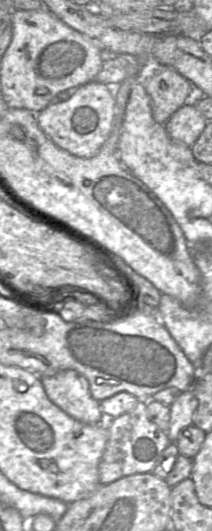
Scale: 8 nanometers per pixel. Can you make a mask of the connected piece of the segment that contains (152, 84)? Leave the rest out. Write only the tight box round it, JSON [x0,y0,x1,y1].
[144,67,191,125]

